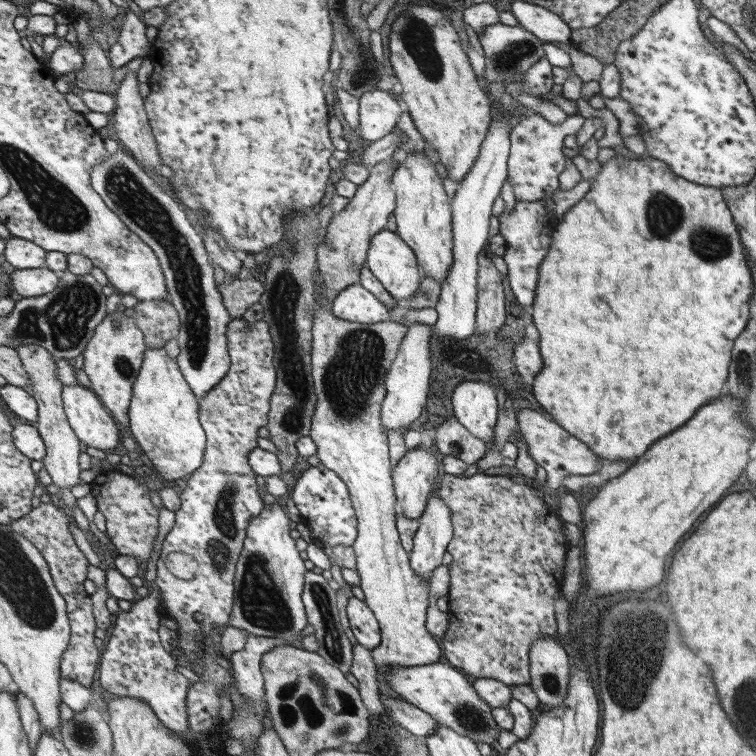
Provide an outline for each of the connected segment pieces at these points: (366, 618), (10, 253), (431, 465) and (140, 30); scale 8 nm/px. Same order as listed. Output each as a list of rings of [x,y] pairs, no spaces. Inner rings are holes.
[[[350,597],[346,607],[351,631],[357,644],[372,651],[382,643],[382,628],[375,617],[375,613],[367,605],[366,600]]]
[[[12,236],[6,244],[7,260],[16,269],[42,268],[47,266],[49,250],[36,241]]]
[[[435,444],[430,448],[408,450],[398,464],[394,464],[395,492],[398,511],[410,520],[420,520],[441,477],[441,454]]]
[[[132,7],[127,12],[118,43],[108,49],[113,70],[122,68],[132,60],[144,58],[144,55],[151,55],[153,44],[148,38],[146,26],[137,9]]]

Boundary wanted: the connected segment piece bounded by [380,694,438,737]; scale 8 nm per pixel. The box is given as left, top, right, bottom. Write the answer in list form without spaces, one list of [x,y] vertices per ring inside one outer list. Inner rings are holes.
[[[381,694],[380,700],[389,716],[414,736],[427,737],[437,729],[436,720],[417,706],[385,694]]]

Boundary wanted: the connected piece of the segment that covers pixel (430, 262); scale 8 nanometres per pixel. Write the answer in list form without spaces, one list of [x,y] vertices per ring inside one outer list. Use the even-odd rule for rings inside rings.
[[[424,151],[403,154],[391,184],[398,197],[395,212],[396,233],[399,233],[414,249],[425,276],[442,283],[447,278],[450,268],[454,266],[452,264],[454,213],[450,208],[450,198],[444,192],[442,178],[436,172],[436,166],[430,162]]]

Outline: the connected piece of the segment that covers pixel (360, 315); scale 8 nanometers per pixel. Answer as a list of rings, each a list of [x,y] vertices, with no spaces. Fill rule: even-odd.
[[[360,283],[347,286],[331,301],[331,312],[342,320],[360,324],[376,324],[388,321],[390,312],[383,301]]]

